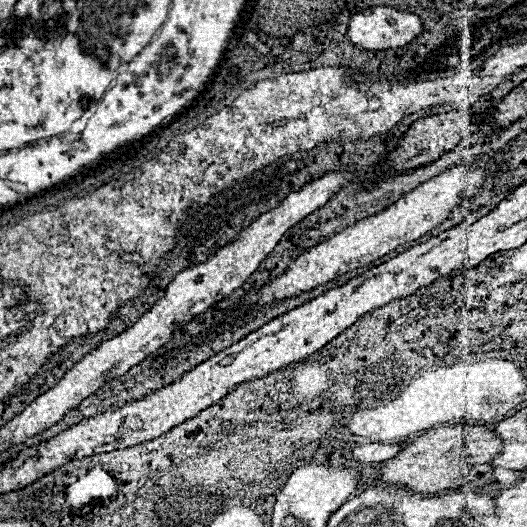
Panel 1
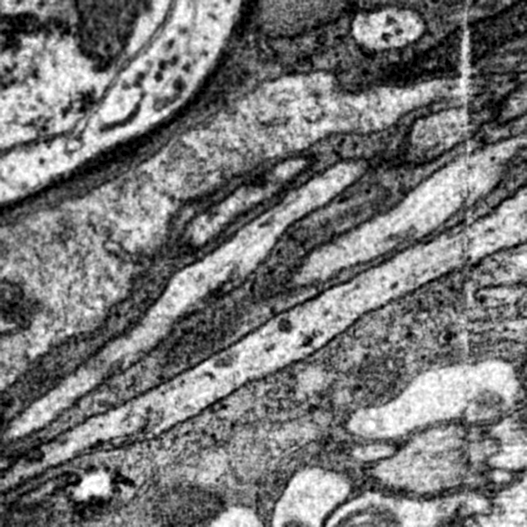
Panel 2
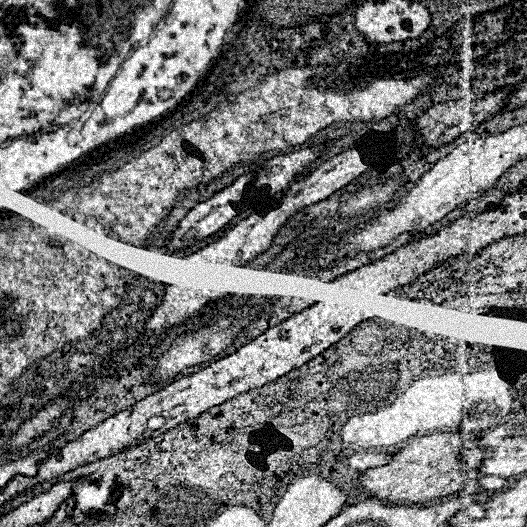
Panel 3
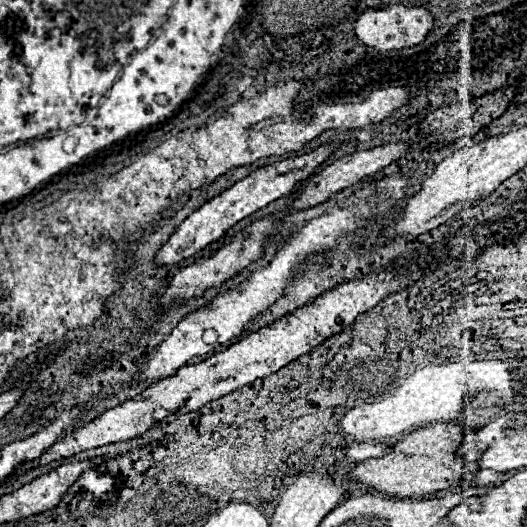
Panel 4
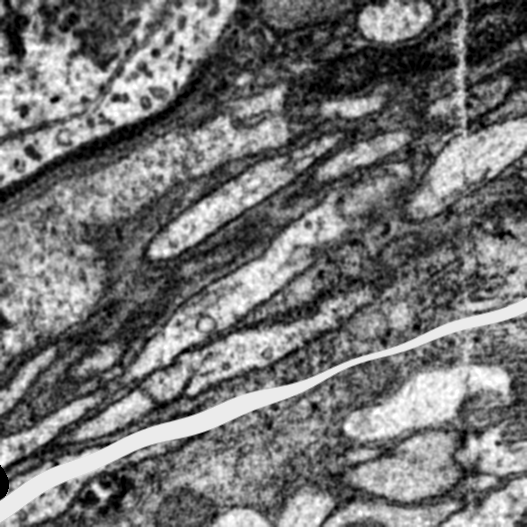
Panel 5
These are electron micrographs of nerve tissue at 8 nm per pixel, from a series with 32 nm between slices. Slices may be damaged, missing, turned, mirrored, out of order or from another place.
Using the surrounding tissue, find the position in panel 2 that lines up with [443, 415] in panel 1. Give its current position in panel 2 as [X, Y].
[443, 415]

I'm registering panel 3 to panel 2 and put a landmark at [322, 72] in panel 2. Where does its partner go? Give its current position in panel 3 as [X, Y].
[325, 63]

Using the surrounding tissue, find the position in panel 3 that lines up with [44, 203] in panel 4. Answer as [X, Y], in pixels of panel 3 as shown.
[46, 196]

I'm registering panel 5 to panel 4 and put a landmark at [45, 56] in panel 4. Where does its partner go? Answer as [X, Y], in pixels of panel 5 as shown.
[44, 53]

